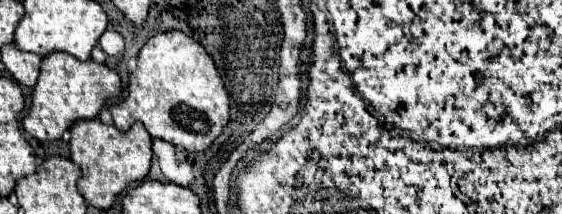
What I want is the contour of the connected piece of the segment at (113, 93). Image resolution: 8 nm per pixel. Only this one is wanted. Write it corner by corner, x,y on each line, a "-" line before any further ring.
56,52
42,58
40,76
32,92
32,104
28,114
22,118
24,130
38,140
58,140
80,118
96,118
100,108
114,100
122,90
120,76
104,64
94,60
80,62
70,54

